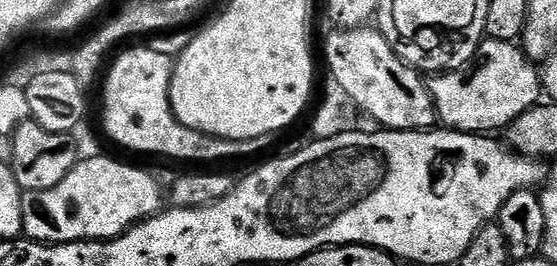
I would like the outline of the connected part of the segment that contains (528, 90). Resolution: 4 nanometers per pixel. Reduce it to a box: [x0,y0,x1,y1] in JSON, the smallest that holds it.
[429,38,541,134]

